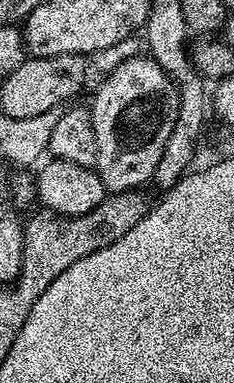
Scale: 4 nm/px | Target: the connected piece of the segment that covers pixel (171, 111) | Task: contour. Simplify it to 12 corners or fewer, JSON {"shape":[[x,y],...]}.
{"shape":[[150,55],[89,104],[108,193],[152,183],[179,91]]}

